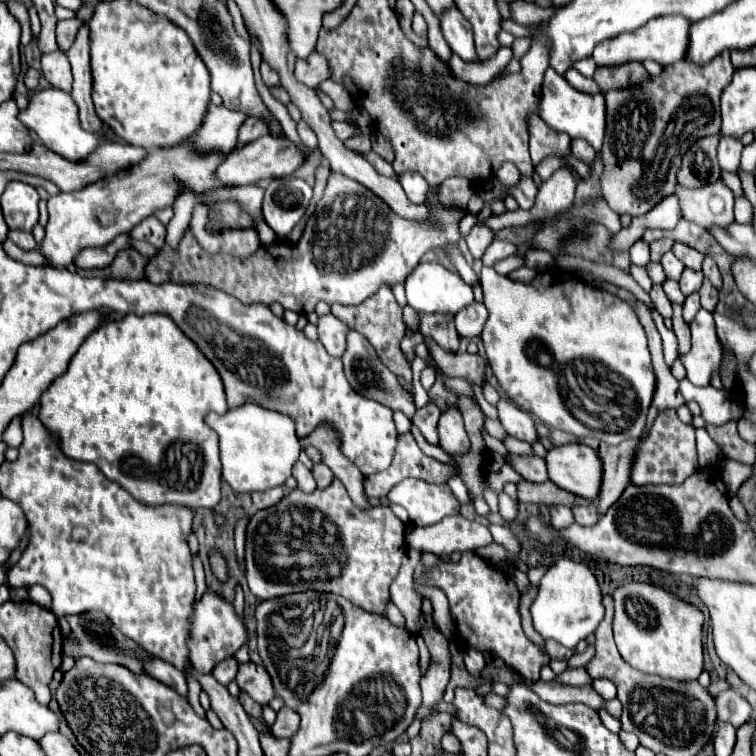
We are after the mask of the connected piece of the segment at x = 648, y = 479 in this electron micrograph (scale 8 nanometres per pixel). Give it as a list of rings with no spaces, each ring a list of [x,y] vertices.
[[[663,410],[655,418],[647,440],[639,446],[635,454],[635,464],[631,470],[631,482],[637,486],[643,484],[681,484],[687,476],[695,474],[697,452],[695,452],[695,428],[679,420],[675,410]]]

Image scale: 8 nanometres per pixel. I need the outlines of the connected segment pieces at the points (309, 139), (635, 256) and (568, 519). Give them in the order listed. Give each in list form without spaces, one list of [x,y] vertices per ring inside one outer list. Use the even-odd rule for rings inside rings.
[[[303,120],[301,122],[297,122],[297,132],[299,132],[299,136],[301,136],[301,140],[309,146],[309,148],[317,148],[317,136],[315,136],[315,132],[311,132],[311,128],[307,128],[307,124],[303,124]]]
[[[637,240],[631,250],[631,262],[637,264],[637,266],[647,266],[649,264],[649,244],[645,240]]]
[[[555,506],[555,508],[549,508],[551,510],[551,524],[561,530],[561,528],[567,528],[575,522],[575,516],[573,516],[573,510],[569,506]]]

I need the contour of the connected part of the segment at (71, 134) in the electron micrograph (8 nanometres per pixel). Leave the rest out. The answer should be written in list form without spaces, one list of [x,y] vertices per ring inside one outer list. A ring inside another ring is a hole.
[[[47,88],[47,90],[37,90],[31,94],[31,100],[29,100],[29,106],[27,110],[19,112],[19,120],[37,132],[39,140],[45,142],[53,152],[61,154],[63,158],[67,160],[75,160],[75,162],[83,162],[87,160],[87,156],[101,144],[101,142],[107,142],[107,136],[105,134],[99,134],[99,132],[87,132],[81,128],[81,122],[79,122],[79,108],[75,104],[75,100],[59,90],[59,88]]]

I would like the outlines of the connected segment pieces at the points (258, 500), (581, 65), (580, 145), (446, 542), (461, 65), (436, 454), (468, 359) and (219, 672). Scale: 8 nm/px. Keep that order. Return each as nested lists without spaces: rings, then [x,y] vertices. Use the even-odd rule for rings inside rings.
[[[277,486],[277,488],[271,488],[271,490],[267,490],[267,492],[255,492],[253,494],[253,506],[257,508],[257,510],[261,510],[261,508],[271,508],[271,506],[275,506],[279,500],[283,498],[283,490]]]
[[[583,58],[583,60],[579,60],[577,64],[573,64],[583,76],[587,76],[587,78],[593,78],[593,72],[595,72],[595,68],[597,68],[597,64],[593,62],[593,58]]]
[[[573,140],[571,142],[571,152],[577,160],[581,160],[585,164],[593,164],[597,160],[597,152],[585,140]]]
[[[449,516],[431,526],[415,526],[405,536],[409,548],[431,552],[437,556],[451,556],[453,552],[467,552],[489,546],[493,536],[487,526],[469,522],[463,516]]]
[[[499,48],[495,52],[495,56],[487,58],[487,60],[475,60],[475,62],[467,62],[459,56],[451,56],[447,62],[449,62],[449,68],[455,76],[463,78],[465,82],[469,84],[489,84],[491,80],[495,80],[499,74],[505,72],[505,68],[509,66],[513,54],[511,54],[511,48]]]
[[[412,424],[411,427],[411,434],[415,438],[415,441],[417,442],[419,448],[423,451],[424,454],[427,456],[431,456],[435,458],[436,460],[439,460],[440,462],[446,463],[446,464],[453,464],[453,460],[450,455],[448,455],[445,451],[443,451],[442,448],[439,446],[433,446],[429,444],[424,436],[421,434],[419,429]]]
[[[425,337],[424,341],[433,362],[446,376],[465,378],[465,380],[475,382],[477,386],[483,384],[485,360],[479,354],[469,354],[469,352],[451,354],[440,347],[432,338]]]
[[[227,658],[227,660],[219,662],[219,664],[213,668],[213,676],[215,676],[221,684],[229,684],[229,682],[235,678],[237,668],[239,668],[237,660],[235,660],[235,658]]]

